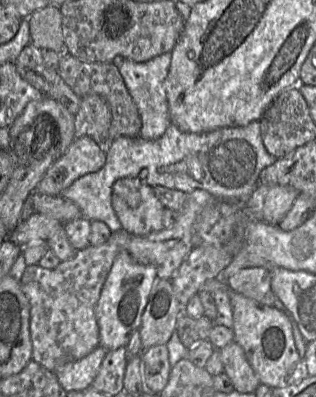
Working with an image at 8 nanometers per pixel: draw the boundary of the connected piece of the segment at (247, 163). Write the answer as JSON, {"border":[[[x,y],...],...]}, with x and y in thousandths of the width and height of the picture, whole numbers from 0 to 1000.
{"border":[[[820,305],[794,307],[778,317],[712,320],[642,335],[579,332],[541,310],[525,332],[494,353],[459,353],[443,343],[383,343],[345,360],[313,365],[339,385],[332,416],[307,433],[247,448],[190,491],[228,506],[253,526],[263,547],[285,557],[310,554],[335,562],[354,584],[386,577],[354,521],[354,471],[373,451],[437,448],[481,471],[519,469],[573,479],[589,489],[620,476],[646,476],[677,496],[772,514],[820,469],[820,443],[829,428],[880,403],[835,368]]]}

